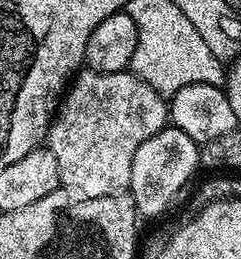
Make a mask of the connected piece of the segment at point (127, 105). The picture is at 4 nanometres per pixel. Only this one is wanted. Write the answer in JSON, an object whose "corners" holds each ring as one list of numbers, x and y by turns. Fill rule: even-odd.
{"corners":[[84,68,74,74,45,141,57,159,60,182,72,194,113,197,128,192,137,149,168,125,168,102,149,83,130,71,99,73]]}

